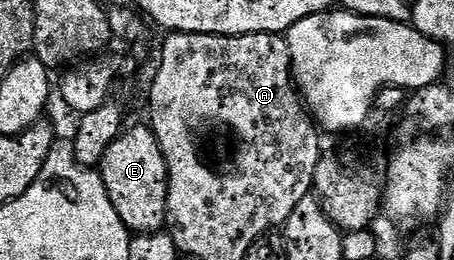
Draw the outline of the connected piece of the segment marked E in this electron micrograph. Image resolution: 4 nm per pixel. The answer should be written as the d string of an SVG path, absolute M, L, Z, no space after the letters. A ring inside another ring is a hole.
M128 126L117 141L109 145L109 151L97 170L109 193L109 201L113 201L113 209L117 209L117 217L121 217L128 231L149 235L164 230L167 221L167 166L161 145L157 145L157 137L150 126Z

